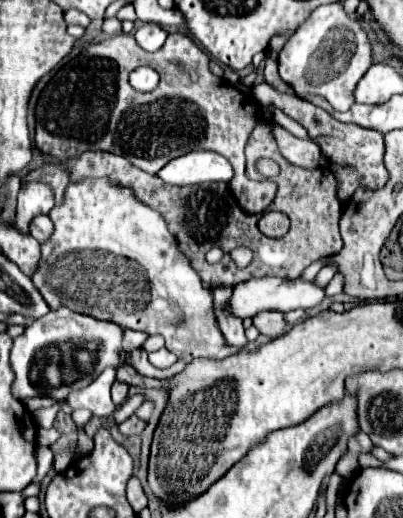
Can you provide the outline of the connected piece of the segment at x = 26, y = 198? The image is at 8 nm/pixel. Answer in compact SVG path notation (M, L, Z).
M44 181L22 183L18 191L18 225L28 233L28 223L38 213L48 213L54 207L54 191Z

